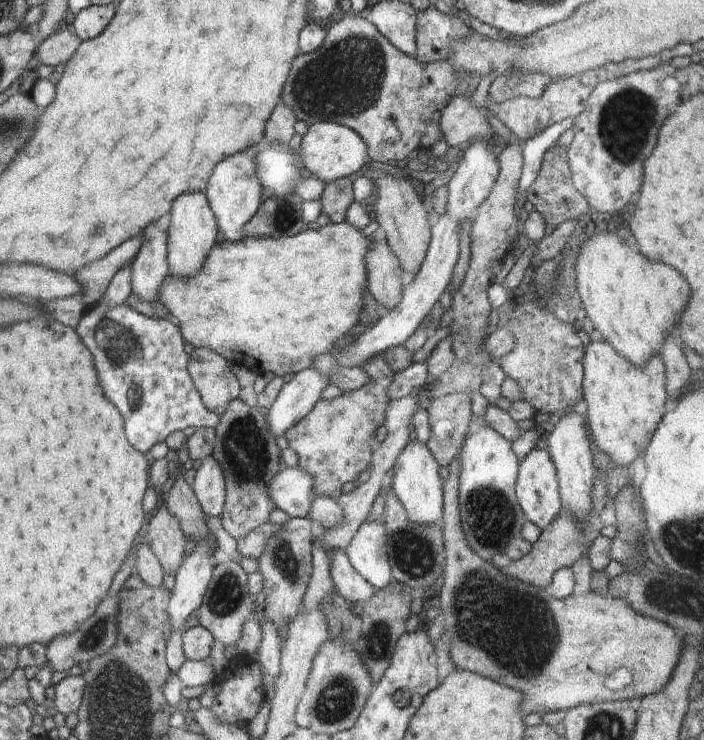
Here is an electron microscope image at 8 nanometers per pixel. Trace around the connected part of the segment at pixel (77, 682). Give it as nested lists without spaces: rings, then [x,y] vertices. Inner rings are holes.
[[[72,672],[64,680],[55,685],[54,704],[57,713],[65,716],[76,713],[83,703],[84,692],[87,687],[87,680],[84,676]]]

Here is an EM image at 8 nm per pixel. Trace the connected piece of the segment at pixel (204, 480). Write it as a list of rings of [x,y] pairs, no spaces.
[[[208,456],[196,472],[194,495],[206,517],[220,517],[225,508],[225,481],[222,470]]]

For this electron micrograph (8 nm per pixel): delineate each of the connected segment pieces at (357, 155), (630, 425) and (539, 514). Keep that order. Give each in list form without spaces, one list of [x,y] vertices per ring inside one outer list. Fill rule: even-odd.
[[[329,121],[316,122],[308,126],[308,132],[296,139],[295,146],[300,147],[306,174],[314,176],[324,183],[357,173],[368,160],[368,148],[364,140],[349,127]]]
[[[591,342],[585,348],[583,357],[583,394],[586,400],[587,410],[584,416],[588,435],[592,436],[592,442],[606,457],[610,458],[609,468],[617,470],[633,463],[646,451],[660,420],[670,407],[666,400],[670,397],[664,390],[666,374],[664,374],[664,362],[658,356],[652,356],[646,364],[634,366],[618,355],[606,342]]]
[[[533,449],[519,464],[515,485],[518,505],[527,521],[532,522],[541,532],[547,530],[561,514],[557,473],[546,450]]]

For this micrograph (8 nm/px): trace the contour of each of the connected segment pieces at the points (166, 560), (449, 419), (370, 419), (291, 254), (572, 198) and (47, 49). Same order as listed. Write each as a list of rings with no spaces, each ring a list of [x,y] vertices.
[[[162,506],[149,523],[149,548],[162,566],[164,575],[177,574],[188,556],[189,541],[180,529],[176,518]]]
[[[458,392],[431,399],[427,410],[431,434],[426,446],[440,468],[449,467],[470,433],[471,402],[469,394]]]
[[[383,354],[360,368],[364,368],[370,376],[368,384],[356,390],[342,391],[334,400],[321,399],[305,418],[284,435],[299,457],[298,467],[312,474],[317,496],[325,495],[338,500],[343,495],[343,485],[350,482],[357,484],[370,468],[373,450],[377,446],[377,429],[383,425],[386,408],[390,404],[388,388],[395,372],[386,363]]]
[[[348,220],[342,223],[329,223],[324,227],[310,226],[304,228],[299,234],[290,237],[246,237],[237,242],[225,241],[221,246],[217,244],[207,257],[203,270],[192,279],[178,279],[168,276],[163,281],[159,300],[168,309],[170,318],[178,326],[182,339],[193,347],[205,347],[219,353],[230,364],[244,366],[256,374],[272,372],[276,377],[284,378],[286,374],[296,375],[302,370],[311,368],[315,361],[327,353],[334,353],[339,343],[351,334],[357,326],[363,309],[363,292],[367,288],[367,257],[371,252],[372,237],[366,237],[358,228]]]
[[[555,143],[544,154],[542,169],[536,182],[527,191],[527,200],[534,205],[535,211],[542,214],[546,224],[558,227],[563,221],[582,218],[591,211],[589,203],[573,188],[571,173],[567,163],[567,147]]]
[[[58,28],[51,36],[41,40],[37,59],[44,65],[56,67],[67,64],[81,46],[80,38],[63,28]]]

